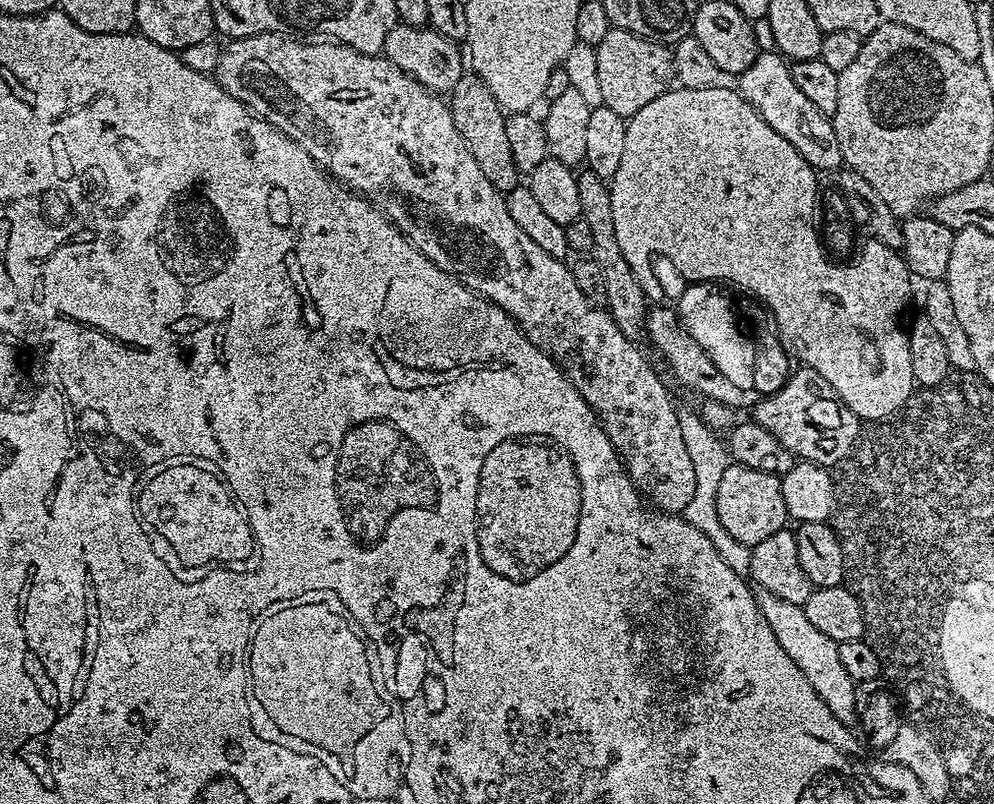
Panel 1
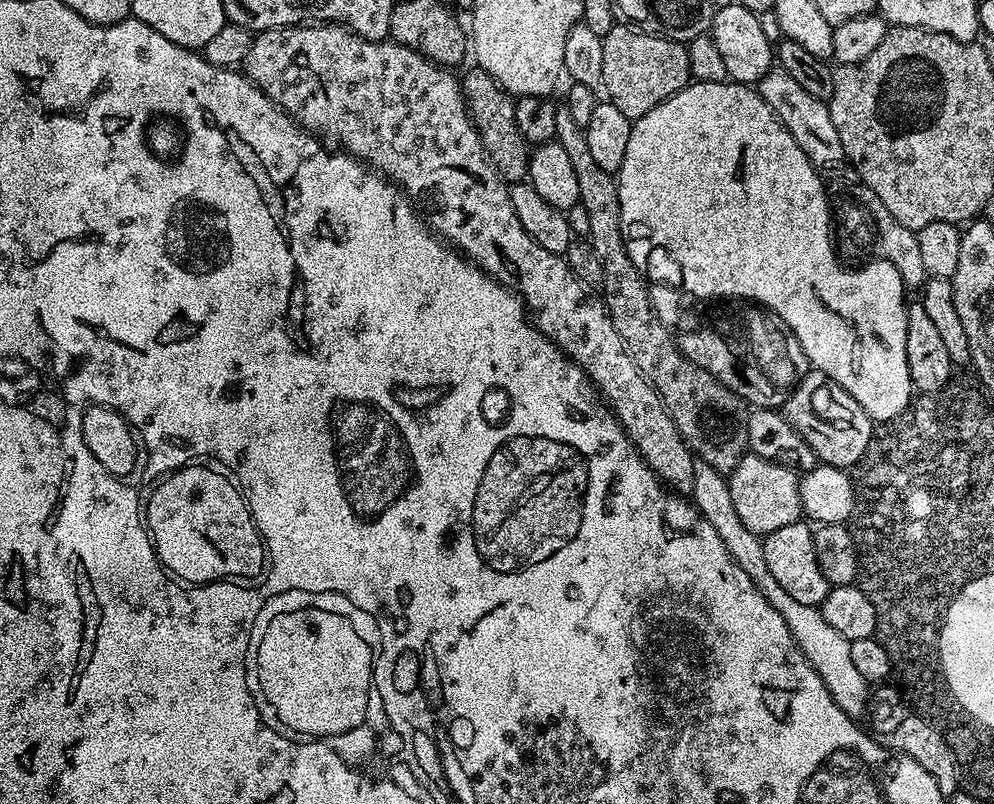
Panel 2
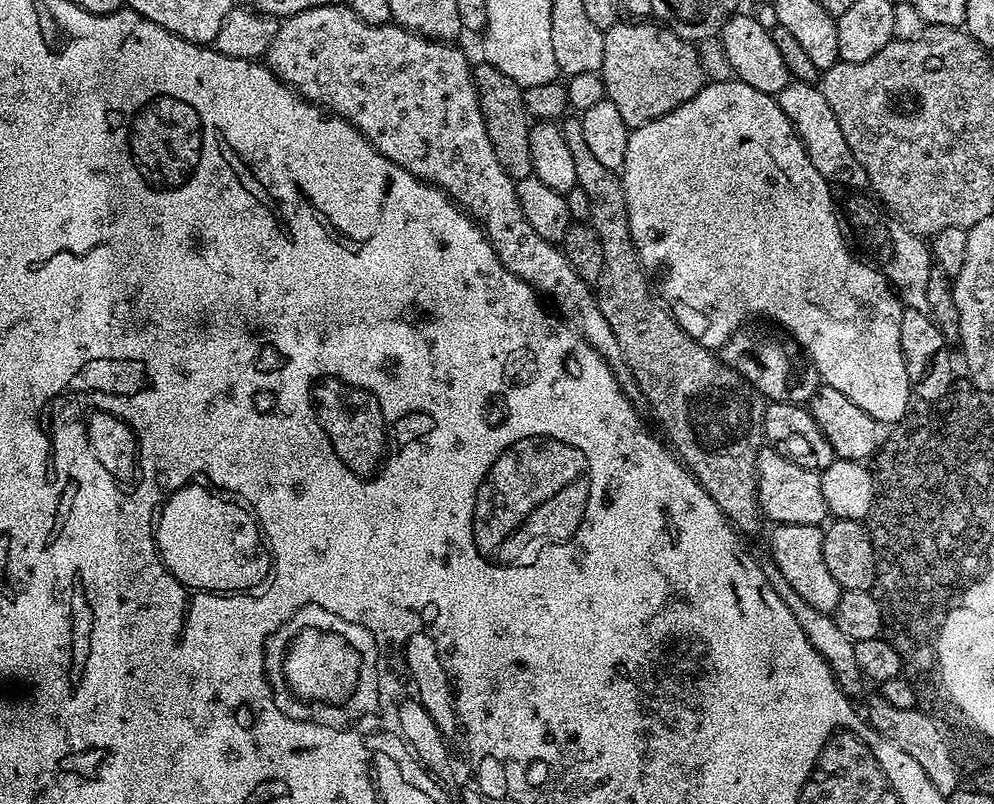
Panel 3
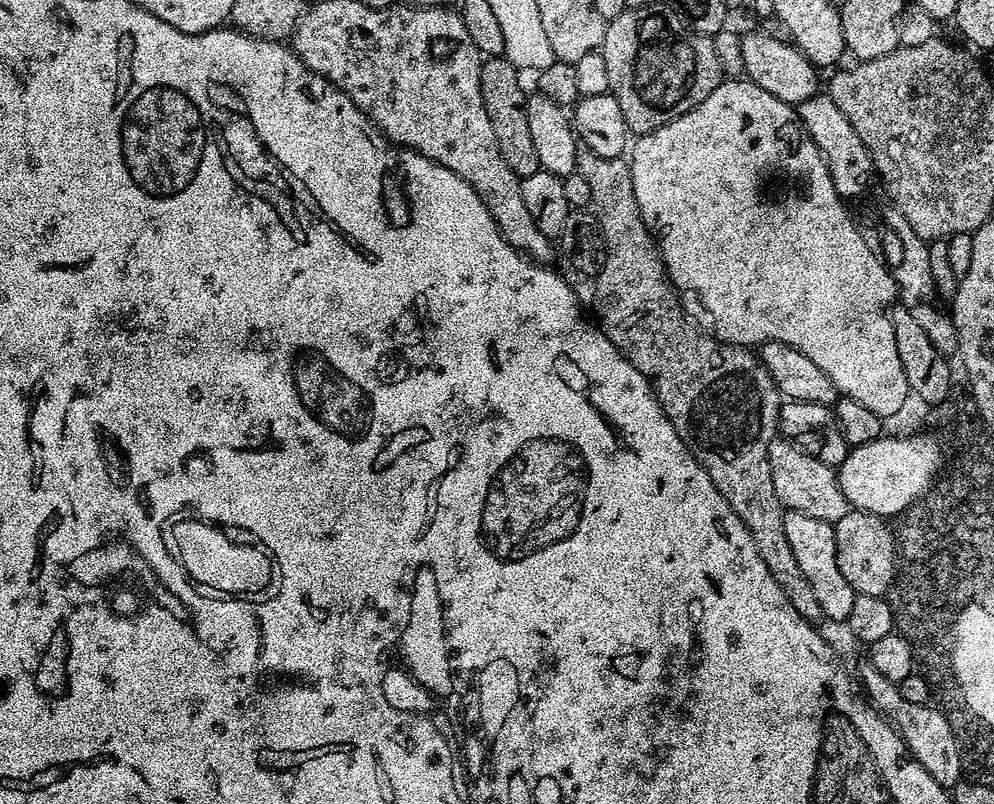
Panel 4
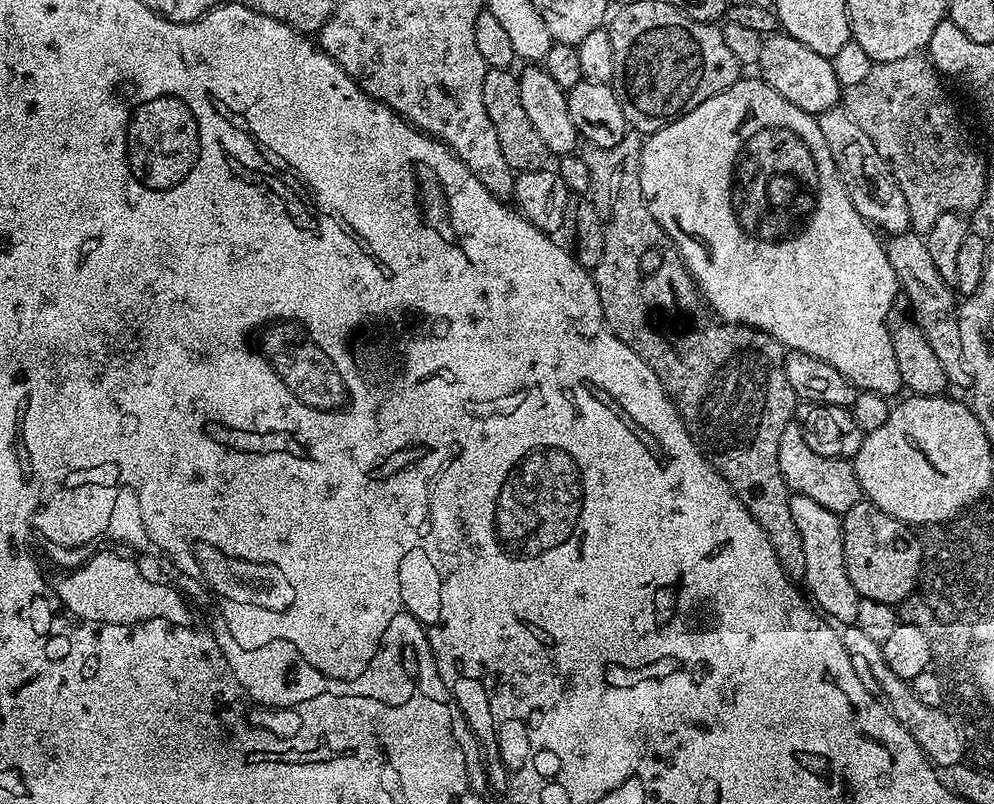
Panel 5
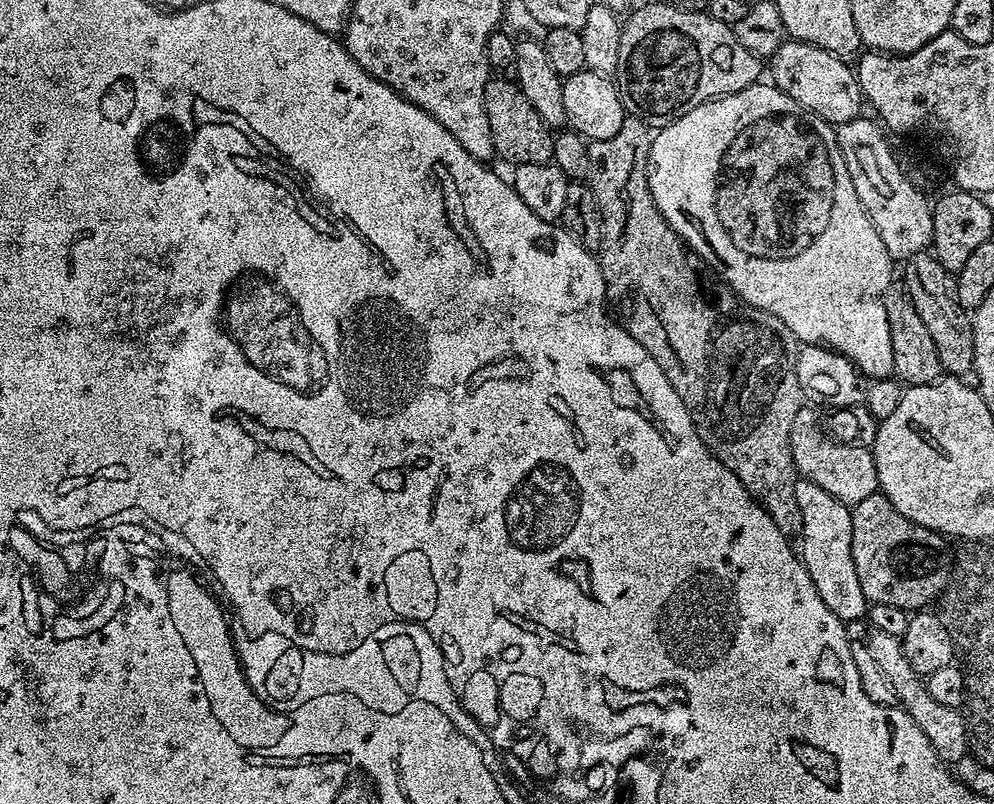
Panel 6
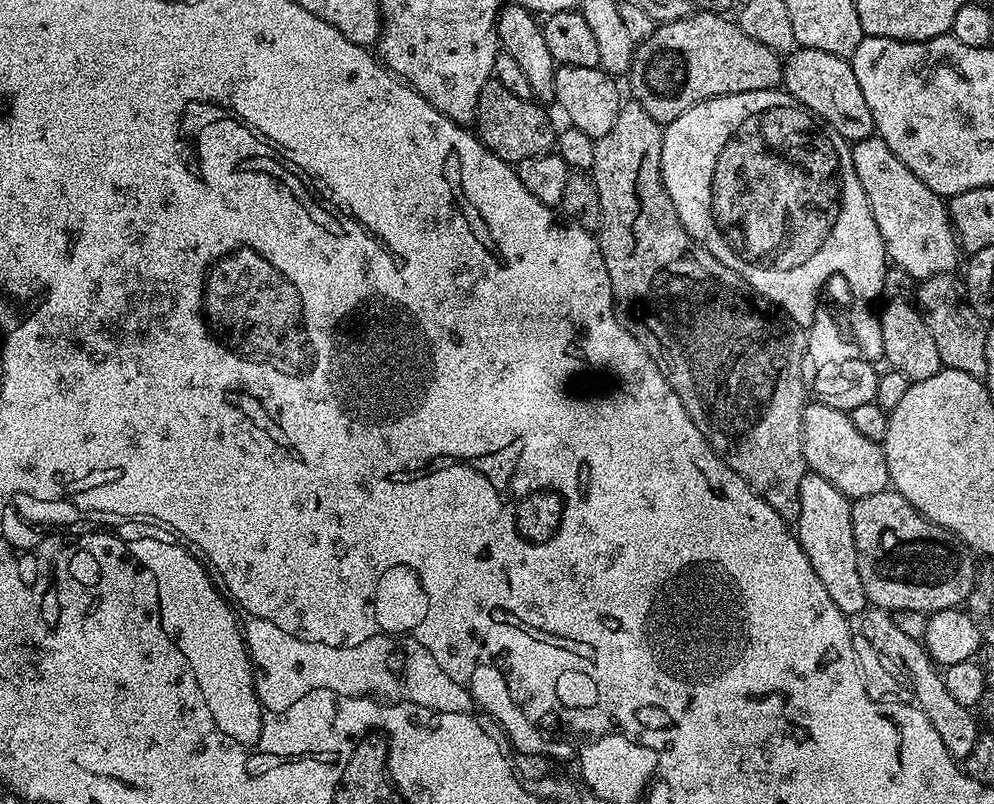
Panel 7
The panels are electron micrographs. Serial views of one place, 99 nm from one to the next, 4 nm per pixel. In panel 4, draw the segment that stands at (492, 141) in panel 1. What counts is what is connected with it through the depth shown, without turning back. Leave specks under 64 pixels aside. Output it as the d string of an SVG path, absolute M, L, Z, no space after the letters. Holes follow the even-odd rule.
M503 55L485 59L480 65L480 89L490 126L494 129L494 138L498 138L498 150L506 158L506 166L514 170L521 178L541 171L538 153L534 150L534 141L530 138L530 125L526 123L526 91L520 85L521 69L515 68Z

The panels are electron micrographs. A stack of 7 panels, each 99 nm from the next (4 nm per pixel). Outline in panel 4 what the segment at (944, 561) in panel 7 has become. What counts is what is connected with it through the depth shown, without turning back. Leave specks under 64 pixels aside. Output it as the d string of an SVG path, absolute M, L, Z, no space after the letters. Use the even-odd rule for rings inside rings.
M850 510L846 518L842 518L834 526L834 550L838 556L838 570L842 570L842 578L854 586L858 596L884 596L891 589L898 576L898 549L893 529L889 521L882 516L875 516L872 512Z

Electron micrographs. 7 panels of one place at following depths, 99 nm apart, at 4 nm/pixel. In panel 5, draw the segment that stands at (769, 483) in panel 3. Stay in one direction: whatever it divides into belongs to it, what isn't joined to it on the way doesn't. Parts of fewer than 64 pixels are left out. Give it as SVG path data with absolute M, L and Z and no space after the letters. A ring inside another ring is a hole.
M795 422L782 430L782 439L778 442L778 466L782 470L782 478L795 495L814 498L818 506L826 506L826 510L831 512L842 514L862 498L860 483L851 463L814 454L814 450L806 446L806 438L802 438L802 430Z

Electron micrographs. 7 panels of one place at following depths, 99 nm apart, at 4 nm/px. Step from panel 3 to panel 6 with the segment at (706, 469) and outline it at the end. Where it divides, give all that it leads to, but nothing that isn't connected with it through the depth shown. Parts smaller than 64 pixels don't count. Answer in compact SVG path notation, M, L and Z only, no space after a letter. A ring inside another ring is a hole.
M625 115L622 130L618 130L618 134L614 134L614 138L593 140L588 145L590 170L592 171L590 187L592 193L598 198L598 206L604 223L598 259L608 295L607 307L616 323L628 331L630 338L634 338L634 342L641 344L646 350L646 354L650 354L650 358L654 358L654 362L658 362L658 366L662 366L666 378L670 378L670 386L674 386L674 390L678 390L678 398L682 398L682 406L686 406L686 410L690 410L690 418L694 422L702 442L706 442L708 449L739 478L742 486L746 486L748 493L764 507L766 514L770 514L770 518L774 518L778 530L782 530L784 536L799 537L802 530L802 510L798 510L798 498L794 498L794 486L798 479L798 473L794 466L792 443L790 442L790 430L794 423L794 414L798 414L798 410L802 406L798 374L796 373L798 341L793 332L774 314L743 303L732 287L724 280L717 278L712 269L708 267L708 263L684 243L683 238L666 222L666 218L662 218L662 214L650 194L650 182L648 181L648 159L650 158L653 135L653 129L649 124L642 122L636 116Z

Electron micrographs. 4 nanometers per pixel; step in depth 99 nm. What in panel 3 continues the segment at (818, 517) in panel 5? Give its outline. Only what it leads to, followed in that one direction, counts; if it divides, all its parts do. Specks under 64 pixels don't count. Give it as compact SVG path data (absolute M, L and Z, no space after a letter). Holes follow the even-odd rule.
M777 524L771 529L772 552L770 558L782 570L782 578L794 586L794 594L819 612L835 613L841 588L834 582L826 562L822 558L822 538L824 533L818 524Z

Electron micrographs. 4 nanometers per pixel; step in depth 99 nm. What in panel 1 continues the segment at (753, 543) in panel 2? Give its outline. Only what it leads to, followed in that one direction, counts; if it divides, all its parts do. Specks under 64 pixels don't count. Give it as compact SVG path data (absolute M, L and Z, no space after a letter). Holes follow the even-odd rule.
M686 410L680 412L682 438L686 442L686 450L690 450L690 459L694 462L694 478L696 479L694 498L690 498L690 506L684 508L682 515L685 520L690 522L690 526L702 530L702 534L706 534L706 538L710 538L710 542L713 544L714 550L718 550L718 558L722 558L722 562L726 562L735 572L744 574L752 566L751 547L738 542L738 538L734 538L734 534L730 534L726 530L720 517L720 508L716 505L718 486L722 482L722 474L726 474L730 463L728 450L725 441L721 437L720 440L716 437L719 435L714 431L712 425L703 416L695 411L692 412L686 412ZM762 586L755 589L755 594L762 614L770 622L770 628L774 630L774 638L778 638L778 646L782 646L782 650L790 654L794 666L798 666L798 670L806 674L806 682L810 682L818 698L822 698L822 702L830 706L830 714L834 714L834 718L838 718L838 722L842 722L847 728L855 729L858 724L858 706L856 708L858 685L850 678L850 674L846 674L845 667L838 659L836 640L826 638L826 634L822 634L822 630L818 630L810 622L810 618L806 618L801 605L794 602L782 602L782 598L775 597L774 594L770 594L770 590Z

